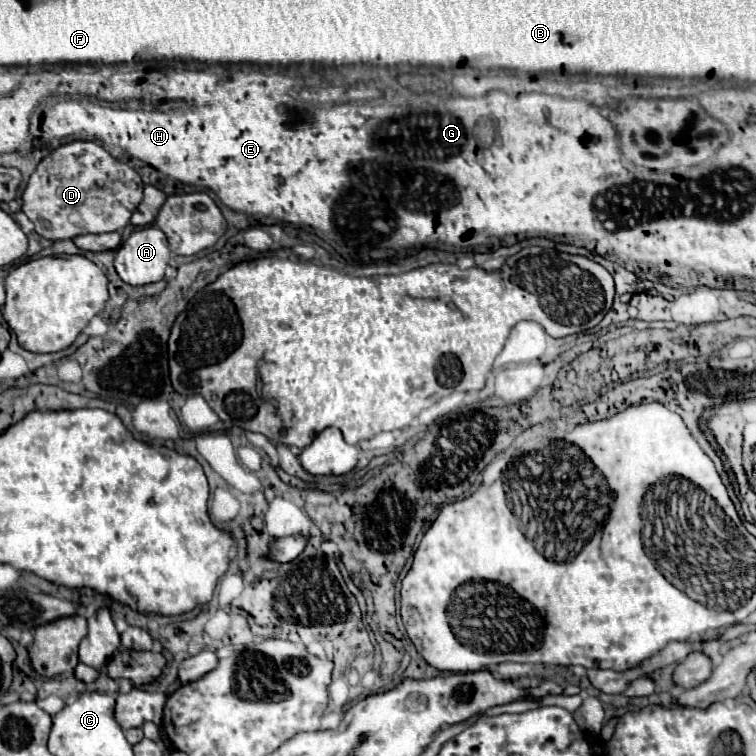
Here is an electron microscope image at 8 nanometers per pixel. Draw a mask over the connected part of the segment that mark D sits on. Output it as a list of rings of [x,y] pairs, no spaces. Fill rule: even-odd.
[[[69,142],[39,162],[23,192],[23,212],[35,224],[39,236],[47,240],[65,240],[89,232],[123,230],[141,200],[143,180],[137,170],[115,160],[95,142]],[[51,224],[53,230],[49,232],[47,226]]]

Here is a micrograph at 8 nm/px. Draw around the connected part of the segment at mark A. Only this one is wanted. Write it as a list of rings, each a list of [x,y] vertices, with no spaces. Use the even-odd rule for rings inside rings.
[[[147,226],[131,234],[115,254],[119,278],[131,286],[159,282],[165,276],[171,250],[167,236],[157,226]]]

